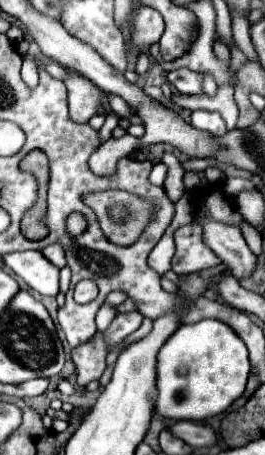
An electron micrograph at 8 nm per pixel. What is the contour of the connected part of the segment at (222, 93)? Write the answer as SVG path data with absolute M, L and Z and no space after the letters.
M229 82L227 84L219 84L215 96L207 96L207 94L201 94L201 96L179 96L179 94L175 94L173 102L179 104L181 108L189 108L191 111L203 109L219 112L221 118L225 120L229 131L236 128L239 110L235 100L233 100L233 86Z

